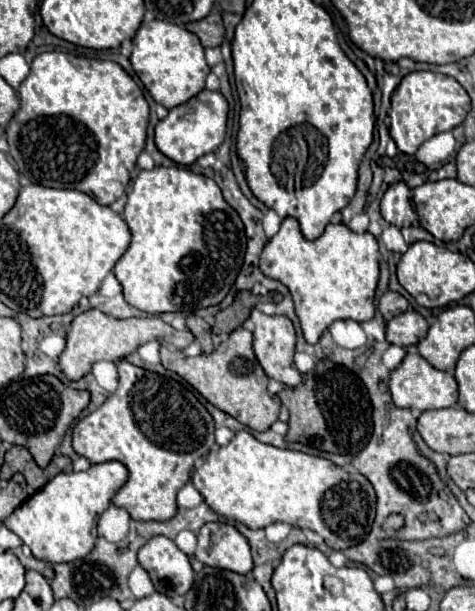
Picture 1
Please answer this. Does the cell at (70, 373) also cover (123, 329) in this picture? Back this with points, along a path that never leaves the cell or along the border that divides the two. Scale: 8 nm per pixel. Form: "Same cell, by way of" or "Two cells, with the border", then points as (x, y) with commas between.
Same cell, by way of (93, 346)

